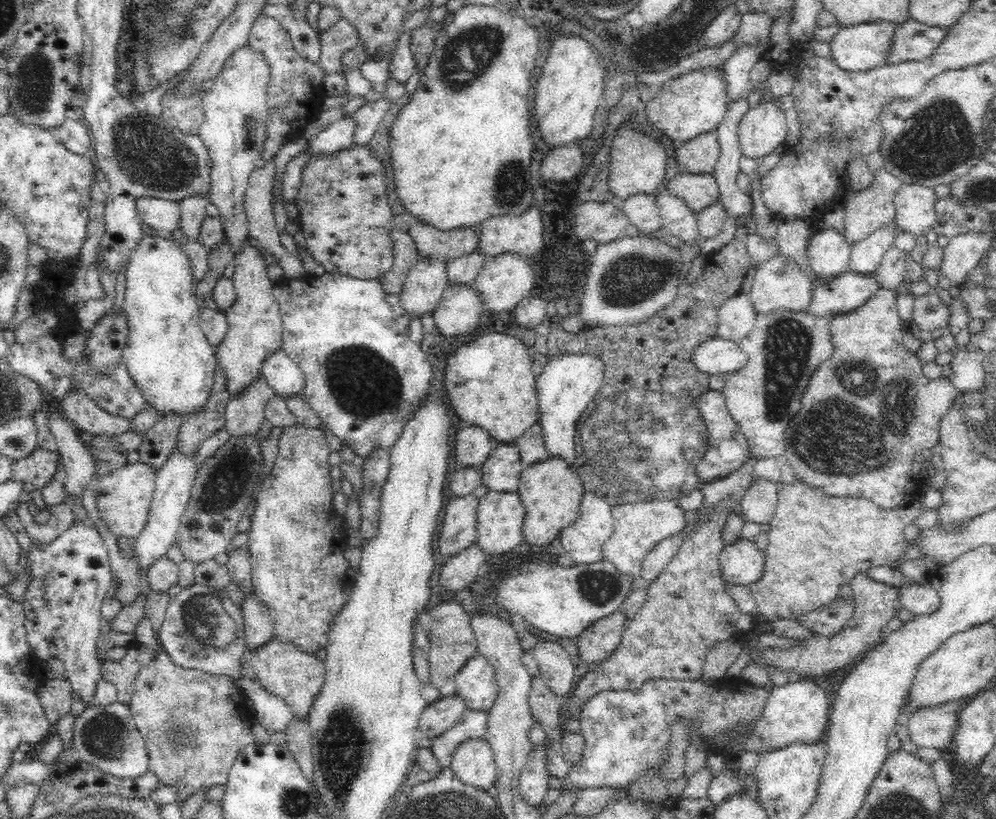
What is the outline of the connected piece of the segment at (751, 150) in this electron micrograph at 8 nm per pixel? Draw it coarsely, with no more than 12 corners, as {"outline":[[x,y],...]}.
{"outline":[[774,96],[750,108],[738,128],[742,154],[761,158],[787,136]]}

